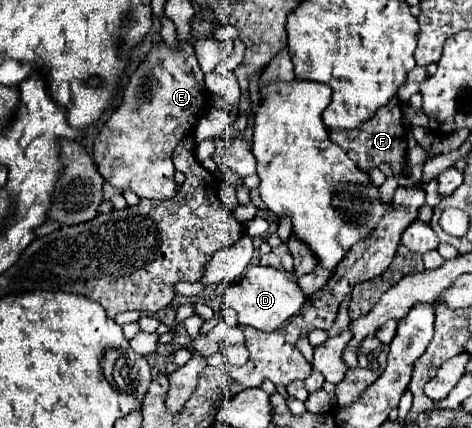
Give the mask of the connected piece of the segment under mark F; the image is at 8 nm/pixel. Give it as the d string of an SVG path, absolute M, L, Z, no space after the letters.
M397 98L389 102L389 106L383 106L365 126L359 126L357 130L345 130L345 132L329 132L329 138L339 144L349 158L365 172L371 168L377 168L381 162L387 162L395 174L401 174L401 164L405 164L405 152L407 152L407 132L405 132L405 118L403 118L403 108Z

